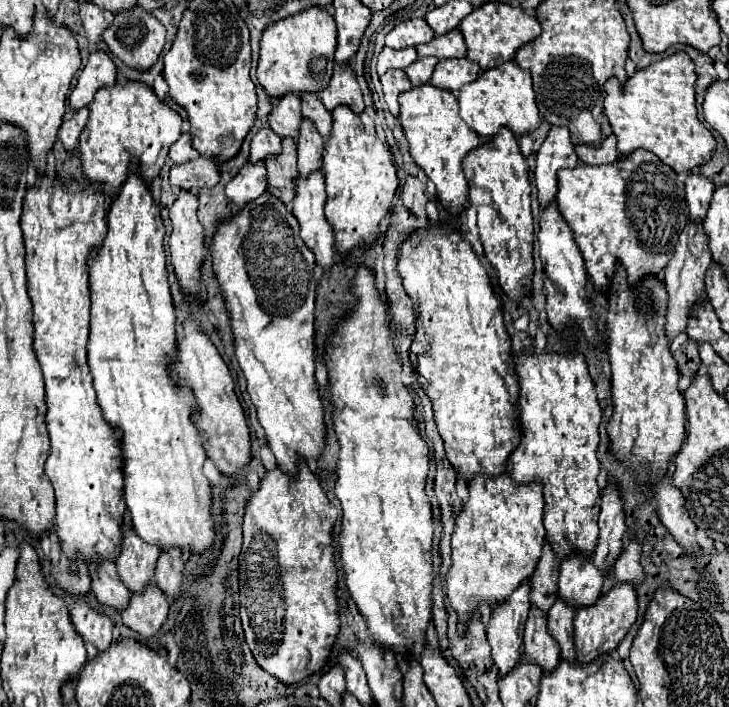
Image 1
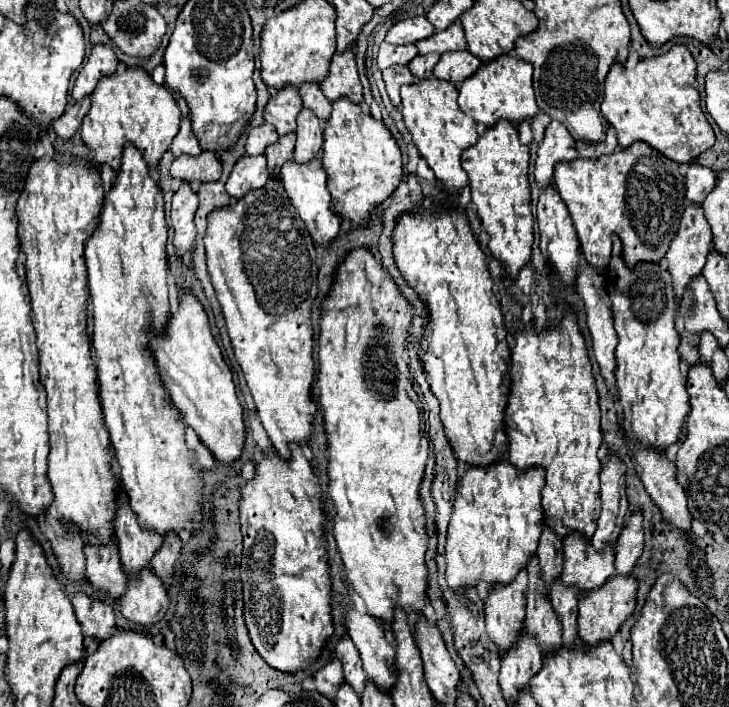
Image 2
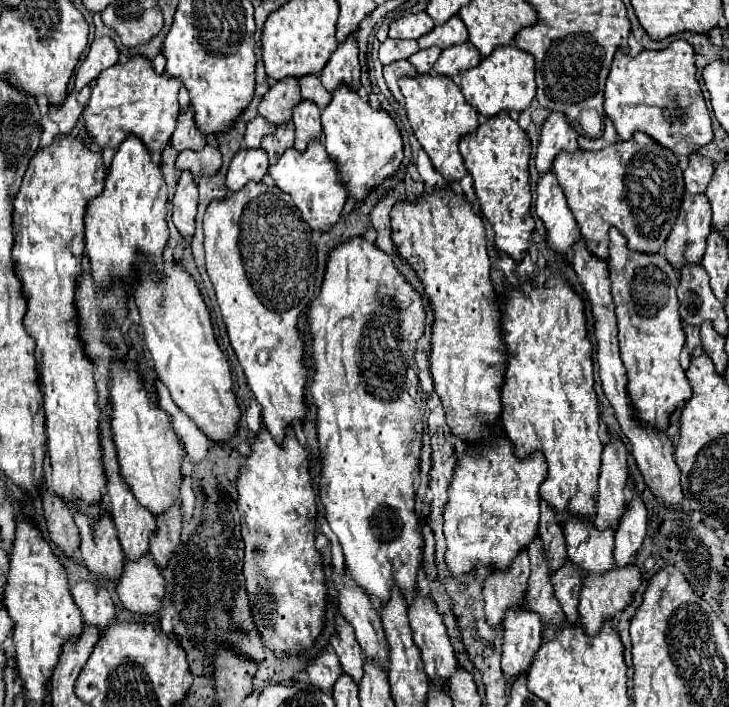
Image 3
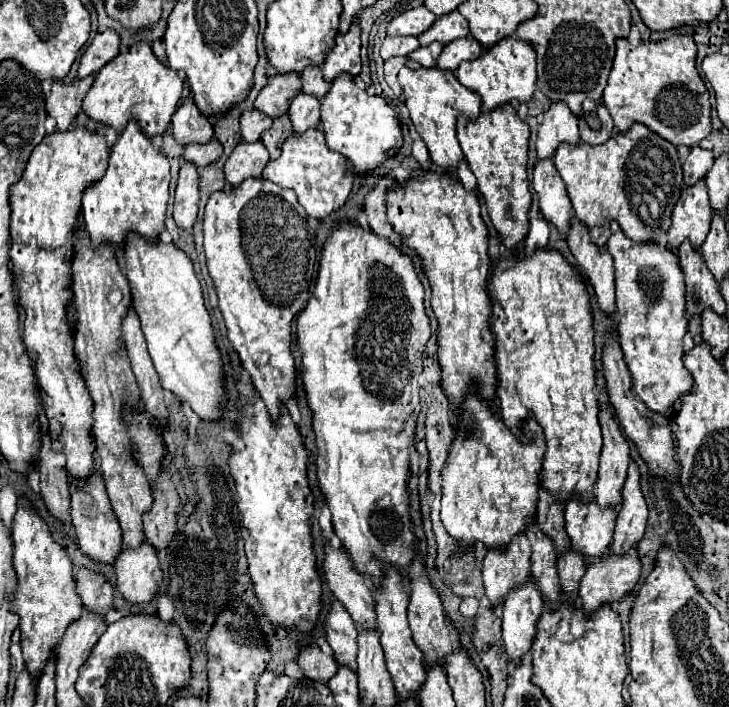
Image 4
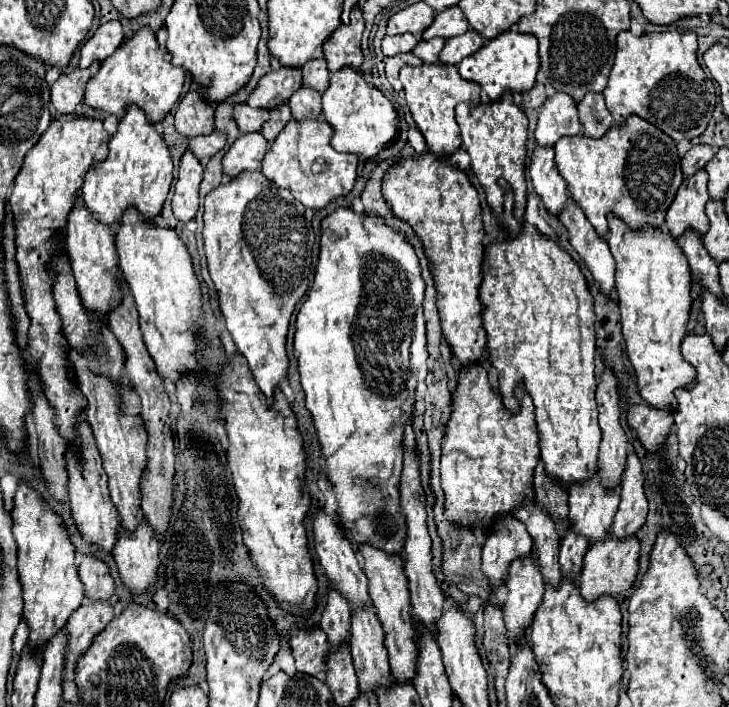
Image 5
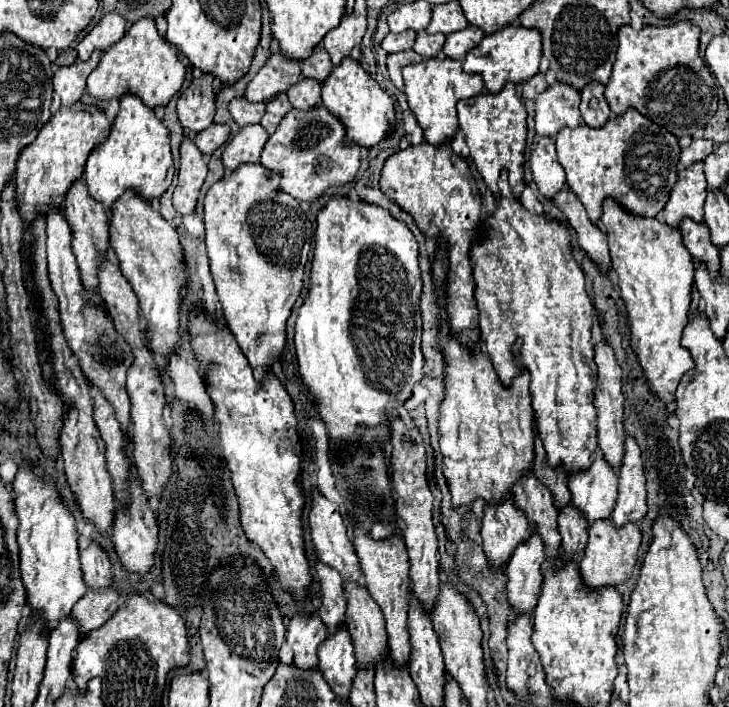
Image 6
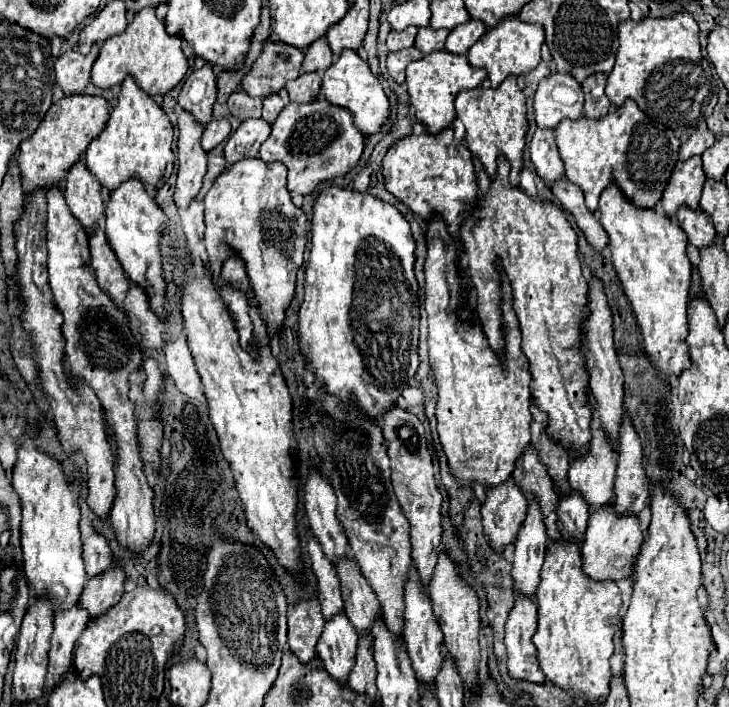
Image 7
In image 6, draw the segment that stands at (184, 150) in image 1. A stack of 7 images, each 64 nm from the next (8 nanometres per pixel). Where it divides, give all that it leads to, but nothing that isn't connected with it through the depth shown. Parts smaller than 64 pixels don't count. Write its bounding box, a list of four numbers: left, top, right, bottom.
[178,74,214,132]

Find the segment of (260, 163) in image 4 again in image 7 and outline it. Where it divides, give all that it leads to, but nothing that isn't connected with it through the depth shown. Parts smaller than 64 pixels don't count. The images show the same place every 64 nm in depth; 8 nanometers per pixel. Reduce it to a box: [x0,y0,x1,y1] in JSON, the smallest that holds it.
[224,118,270,164]

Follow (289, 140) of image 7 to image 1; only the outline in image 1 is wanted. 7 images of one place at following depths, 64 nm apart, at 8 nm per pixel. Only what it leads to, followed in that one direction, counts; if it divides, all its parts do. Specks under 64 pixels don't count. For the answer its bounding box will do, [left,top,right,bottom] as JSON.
[294,172,334,270]

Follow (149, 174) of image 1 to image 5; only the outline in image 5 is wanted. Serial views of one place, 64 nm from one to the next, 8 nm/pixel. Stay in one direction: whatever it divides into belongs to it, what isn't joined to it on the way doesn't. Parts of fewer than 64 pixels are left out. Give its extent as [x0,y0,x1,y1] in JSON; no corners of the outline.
[84,28,184,124]

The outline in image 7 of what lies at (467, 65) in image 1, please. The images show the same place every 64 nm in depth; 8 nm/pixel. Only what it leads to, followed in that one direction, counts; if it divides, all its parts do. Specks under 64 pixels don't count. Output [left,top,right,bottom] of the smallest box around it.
[446,20,486,54]

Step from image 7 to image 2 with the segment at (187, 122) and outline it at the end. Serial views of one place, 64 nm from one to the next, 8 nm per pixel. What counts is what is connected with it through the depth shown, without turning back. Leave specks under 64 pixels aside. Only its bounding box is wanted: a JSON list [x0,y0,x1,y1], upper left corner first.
[172,182,198,258]

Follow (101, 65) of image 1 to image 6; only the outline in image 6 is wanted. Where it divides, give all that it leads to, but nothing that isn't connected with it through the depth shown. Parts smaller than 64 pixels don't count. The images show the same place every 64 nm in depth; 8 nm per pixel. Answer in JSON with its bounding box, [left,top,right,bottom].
[78,12,126,60]

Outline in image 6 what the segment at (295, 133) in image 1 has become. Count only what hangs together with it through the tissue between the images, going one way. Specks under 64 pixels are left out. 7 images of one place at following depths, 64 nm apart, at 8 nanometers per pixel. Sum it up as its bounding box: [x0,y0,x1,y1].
[246,52,300,102]

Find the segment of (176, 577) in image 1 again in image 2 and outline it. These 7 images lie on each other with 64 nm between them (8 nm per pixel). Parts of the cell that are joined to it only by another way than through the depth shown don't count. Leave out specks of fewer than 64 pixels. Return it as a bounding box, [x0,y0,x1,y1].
[150,534,182,586]

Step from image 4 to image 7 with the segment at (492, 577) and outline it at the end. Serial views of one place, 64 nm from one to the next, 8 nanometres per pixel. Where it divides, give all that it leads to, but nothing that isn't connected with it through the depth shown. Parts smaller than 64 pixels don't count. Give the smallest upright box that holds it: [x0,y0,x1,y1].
[480,478,528,552]

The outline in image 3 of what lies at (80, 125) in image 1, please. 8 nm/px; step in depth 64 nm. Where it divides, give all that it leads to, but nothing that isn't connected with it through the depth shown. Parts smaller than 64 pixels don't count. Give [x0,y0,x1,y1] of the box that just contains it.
[50,86,90,134]

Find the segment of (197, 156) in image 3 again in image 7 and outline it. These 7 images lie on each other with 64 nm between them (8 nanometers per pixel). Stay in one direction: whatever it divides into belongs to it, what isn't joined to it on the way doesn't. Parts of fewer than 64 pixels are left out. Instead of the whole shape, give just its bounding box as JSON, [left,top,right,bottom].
[200,118,230,152]

